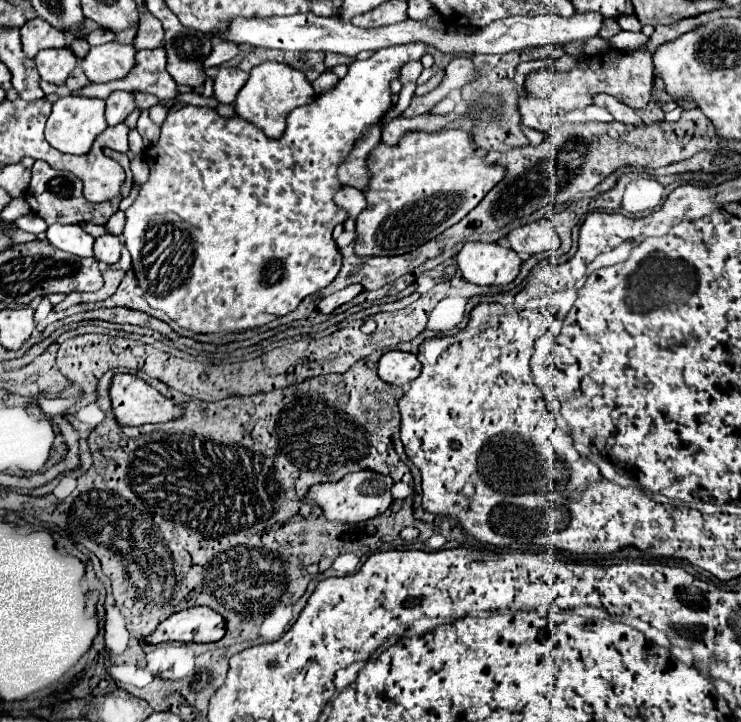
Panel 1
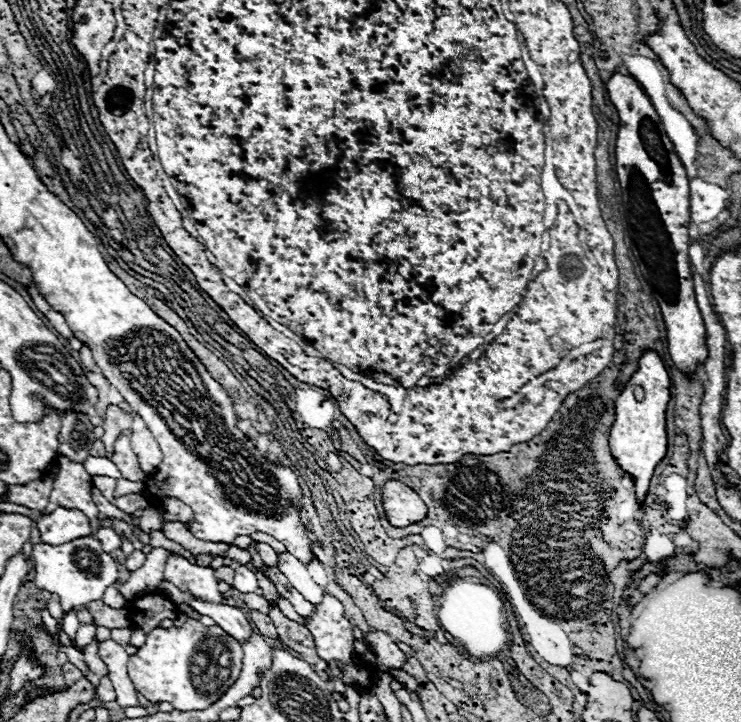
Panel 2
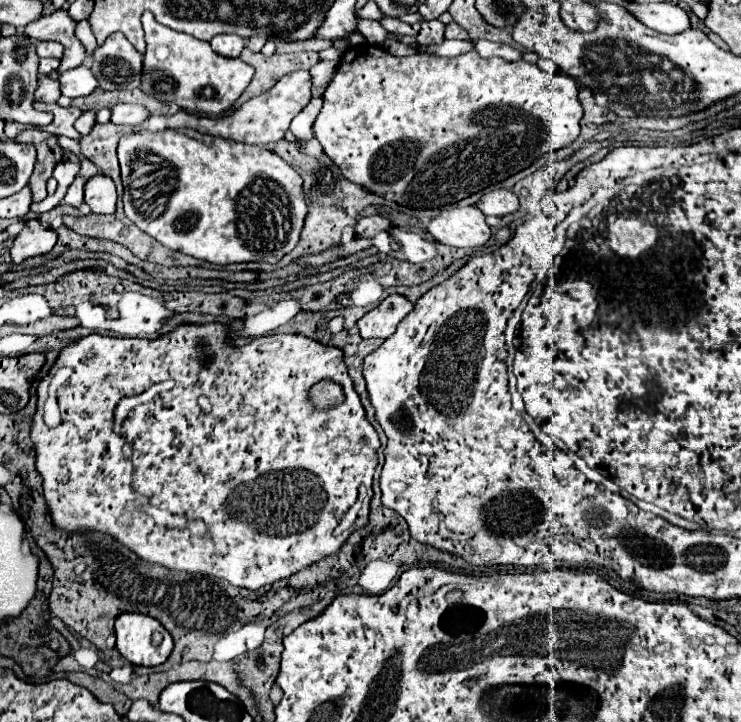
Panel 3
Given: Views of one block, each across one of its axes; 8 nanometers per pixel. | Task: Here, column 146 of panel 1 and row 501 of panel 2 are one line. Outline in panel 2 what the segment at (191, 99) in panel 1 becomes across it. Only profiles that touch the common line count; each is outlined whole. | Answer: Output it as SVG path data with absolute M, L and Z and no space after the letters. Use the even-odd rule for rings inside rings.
M58 458L58 466L60 466L60 474L54 482L54 490L50 494L50 502L44 510L40 510L38 514L44 512L52 512L52 508L80 508L88 520L96 520L98 510L96 504L92 502L92 476L84 470L82 464L74 464L68 458Z

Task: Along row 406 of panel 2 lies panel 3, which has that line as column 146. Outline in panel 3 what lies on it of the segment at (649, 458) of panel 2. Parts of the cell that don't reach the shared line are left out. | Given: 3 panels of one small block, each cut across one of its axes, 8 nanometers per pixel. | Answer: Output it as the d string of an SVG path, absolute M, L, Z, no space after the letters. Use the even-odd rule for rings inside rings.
M120 614L116 618L116 648L118 652L136 666L158 666L164 664L172 652L170 632L154 618L146 614ZM160 632L162 642L152 644L152 634Z

